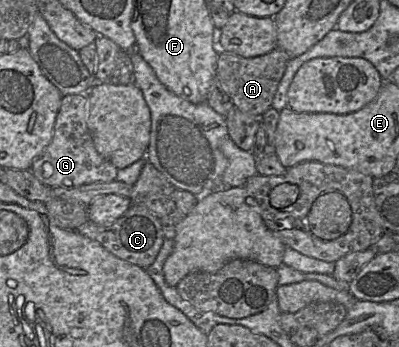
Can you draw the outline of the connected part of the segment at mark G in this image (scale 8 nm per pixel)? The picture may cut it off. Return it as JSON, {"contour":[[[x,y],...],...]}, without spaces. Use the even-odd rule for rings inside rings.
{"contour":[[[69,94],[62,97],[53,131],[53,137],[43,152],[33,161],[30,171],[49,187],[77,187],[94,182],[112,182],[118,168],[101,156],[87,127],[87,94]]]}

